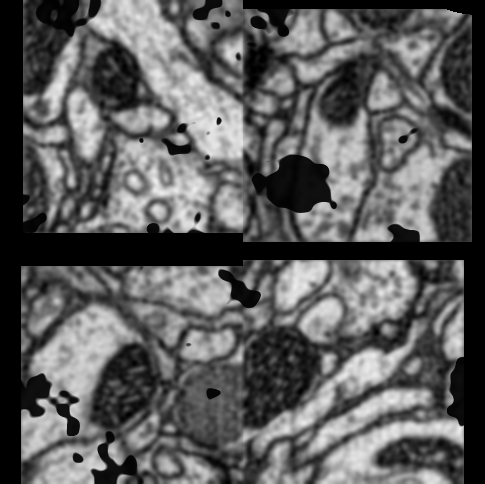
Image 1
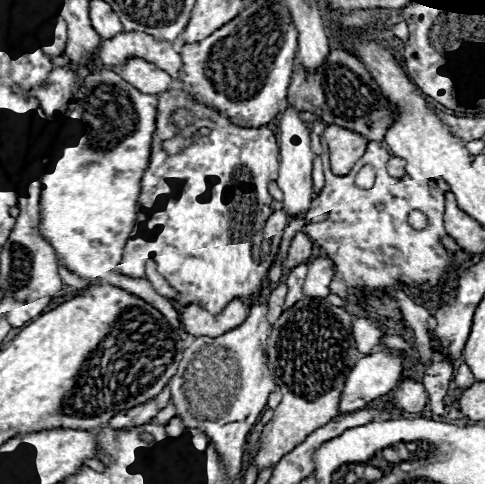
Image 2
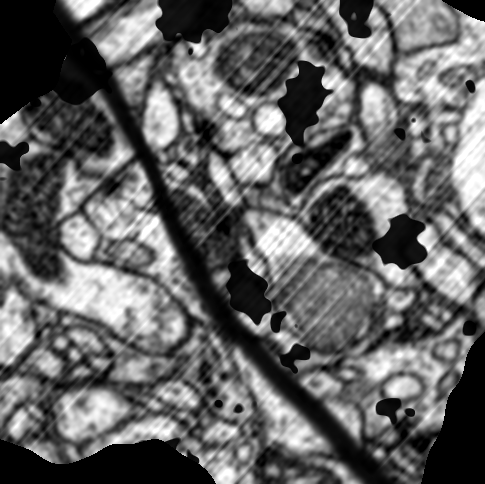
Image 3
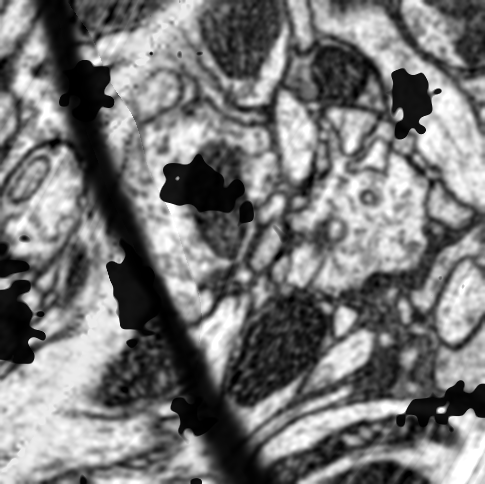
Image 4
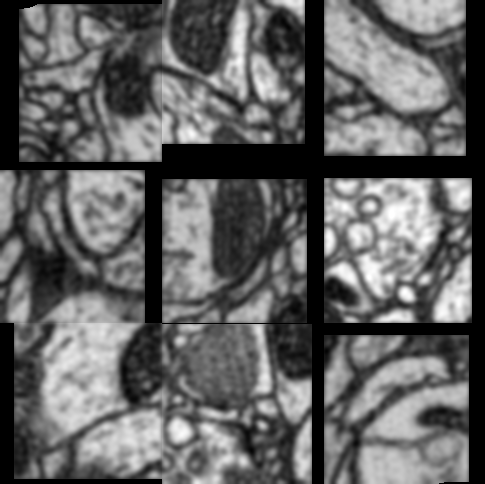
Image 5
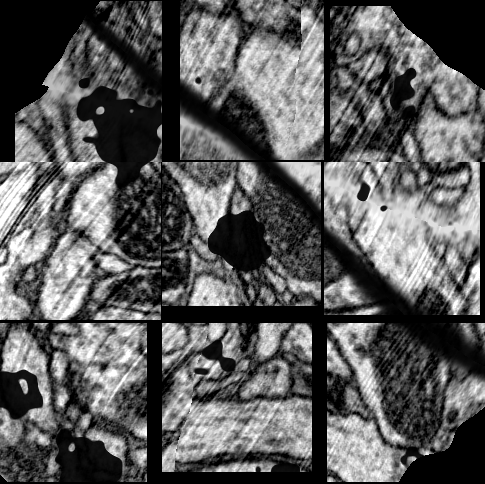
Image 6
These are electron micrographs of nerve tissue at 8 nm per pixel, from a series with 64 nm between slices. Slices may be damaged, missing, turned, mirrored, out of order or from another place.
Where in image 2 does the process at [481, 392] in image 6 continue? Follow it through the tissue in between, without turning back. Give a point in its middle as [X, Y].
[211, 13]

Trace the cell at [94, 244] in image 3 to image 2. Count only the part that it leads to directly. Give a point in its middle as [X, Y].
[151, 79]

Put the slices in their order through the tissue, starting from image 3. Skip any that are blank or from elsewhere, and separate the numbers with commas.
3, 6, 5, 1, 4, 2

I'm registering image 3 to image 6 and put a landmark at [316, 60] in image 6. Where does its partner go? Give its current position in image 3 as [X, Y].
[277, 420]

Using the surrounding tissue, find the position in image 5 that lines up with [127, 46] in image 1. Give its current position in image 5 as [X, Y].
[293, 9]

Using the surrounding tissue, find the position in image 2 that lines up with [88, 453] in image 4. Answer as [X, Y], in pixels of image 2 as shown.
[72, 460]

